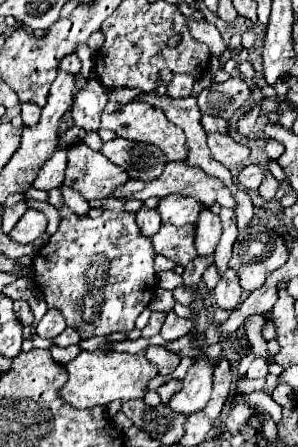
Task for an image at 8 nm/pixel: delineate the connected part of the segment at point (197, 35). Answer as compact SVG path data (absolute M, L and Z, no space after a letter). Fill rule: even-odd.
M191 18L187 20L187 24L191 28L193 38L199 40L199 42L205 42L209 46L211 56L219 58L227 50L227 44L223 42L219 30L213 24L209 24L209 22L197 22L197 20L191 20Z

